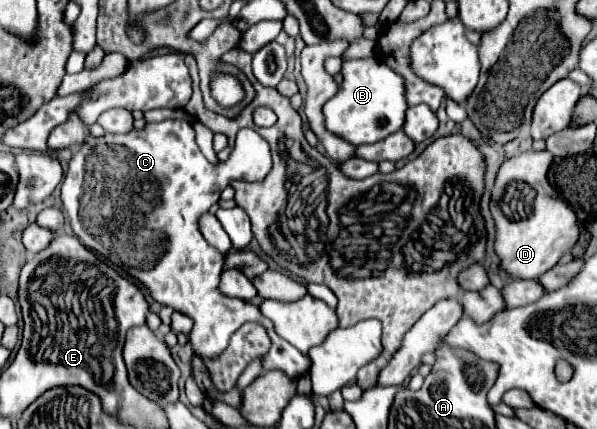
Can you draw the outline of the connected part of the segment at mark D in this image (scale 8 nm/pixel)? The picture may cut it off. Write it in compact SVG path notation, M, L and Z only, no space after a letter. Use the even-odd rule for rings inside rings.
M531 149L507 159L497 173L493 199L489 205L497 225L495 251L501 257L503 269L517 279L539 279L539 275L555 267L579 239L577 215L547 179L551 165L553 153L547 149ZM527 185L531 191L527 191Z

